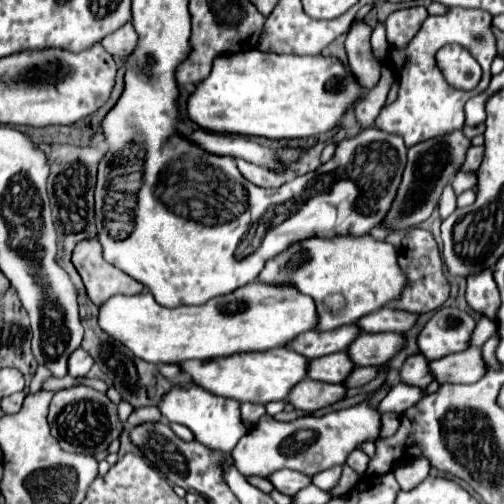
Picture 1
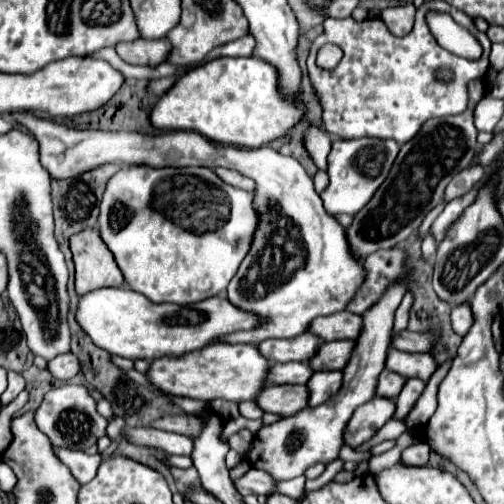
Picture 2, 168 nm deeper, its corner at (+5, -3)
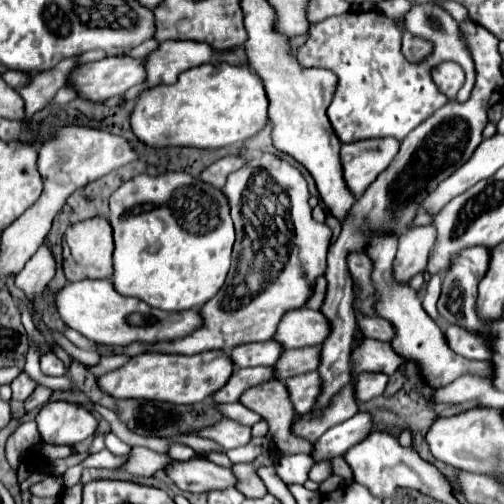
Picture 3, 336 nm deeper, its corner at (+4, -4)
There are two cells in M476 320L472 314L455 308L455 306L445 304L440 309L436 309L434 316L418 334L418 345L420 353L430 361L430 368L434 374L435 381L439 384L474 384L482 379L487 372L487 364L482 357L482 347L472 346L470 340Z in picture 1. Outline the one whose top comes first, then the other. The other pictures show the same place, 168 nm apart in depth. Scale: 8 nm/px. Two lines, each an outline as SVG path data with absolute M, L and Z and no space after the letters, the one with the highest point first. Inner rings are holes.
M445 304L440 309L436 309L434 316L418 334L417 347L430 362L466 351L470 347L476 323L472 314Z
M476 346L434 360L430 362L430 368L439 384L474 384L488 369L482 357L482 347Z

